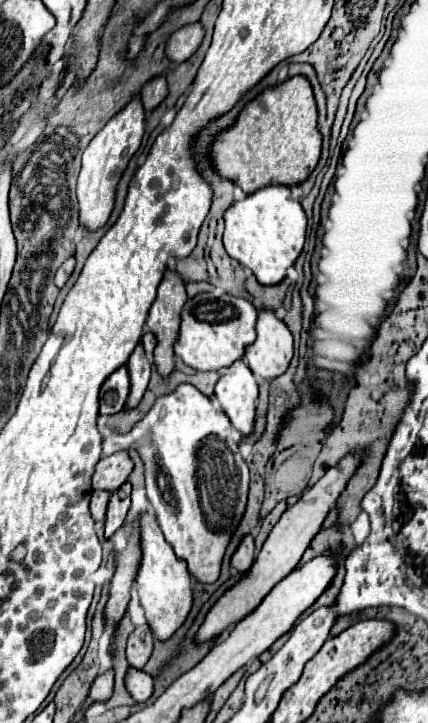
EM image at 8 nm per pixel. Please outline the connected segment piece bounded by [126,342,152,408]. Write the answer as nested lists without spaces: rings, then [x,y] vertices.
[[[142,342],[136,344],[126,366],[128,366],[128,372],[130,372],[130,396],[128,396],[126,408],[134,408],[134,406],[138,406],[138,402],[140,402],[140,398],[142,398],[146,386],[148,386],[150,366],[152,366],[150,360],[146,358],[146,354],[144,354]]]

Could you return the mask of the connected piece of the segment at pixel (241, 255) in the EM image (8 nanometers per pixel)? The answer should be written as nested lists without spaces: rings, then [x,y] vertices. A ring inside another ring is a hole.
[[[266,186],[234,202],[224,212],[224,248],[242,266],[250,268],[260,284],[278,284],[300,256],[306,240],[306,214],[300,200],[292,198],[290,186]]]

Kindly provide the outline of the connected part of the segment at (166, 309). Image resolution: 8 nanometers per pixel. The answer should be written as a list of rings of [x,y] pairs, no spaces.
[[[166,270],[158,286],[158,296],[150,306],[146,326],[156,334],[158,346],[154,350],[154,364],[162,376],[174,370],[172,342],[178,336],[178,312],[186,302],[186,288],[176,270]]]

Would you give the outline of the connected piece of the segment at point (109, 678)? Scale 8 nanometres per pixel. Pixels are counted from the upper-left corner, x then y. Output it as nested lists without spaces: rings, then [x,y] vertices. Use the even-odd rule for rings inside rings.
[[[110,668],[94,680],[94,684],[90,688],[90,694],[86,698],[86,706],[90,706],[96,700],[108,700],[110,694],[112,694],[112,686],[114,686],[114,670]]]

